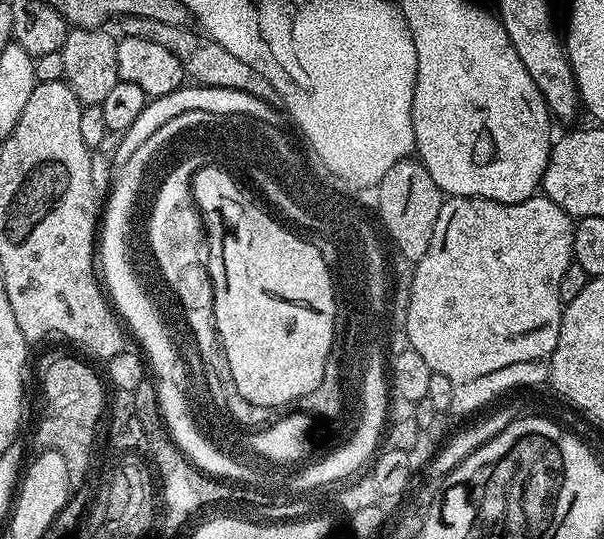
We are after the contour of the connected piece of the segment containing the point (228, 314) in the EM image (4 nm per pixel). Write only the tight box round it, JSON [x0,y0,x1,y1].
[193,166,334,409]

